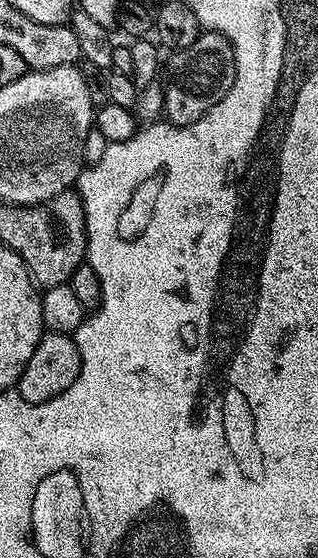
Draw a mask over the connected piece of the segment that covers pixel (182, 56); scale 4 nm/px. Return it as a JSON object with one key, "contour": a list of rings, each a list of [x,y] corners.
{"contour":[[[202,32],[199,33],[196,41],[188,44],[188,48],[175,50],[169,57],[170,82],[165,83],[164,118],[172,126],[187,126],[200,120],[200,116],[207,114],[225,96],[228,88],[232,88],[234,83],[234,49],[230,47],[230,41],[223,34]]]}

